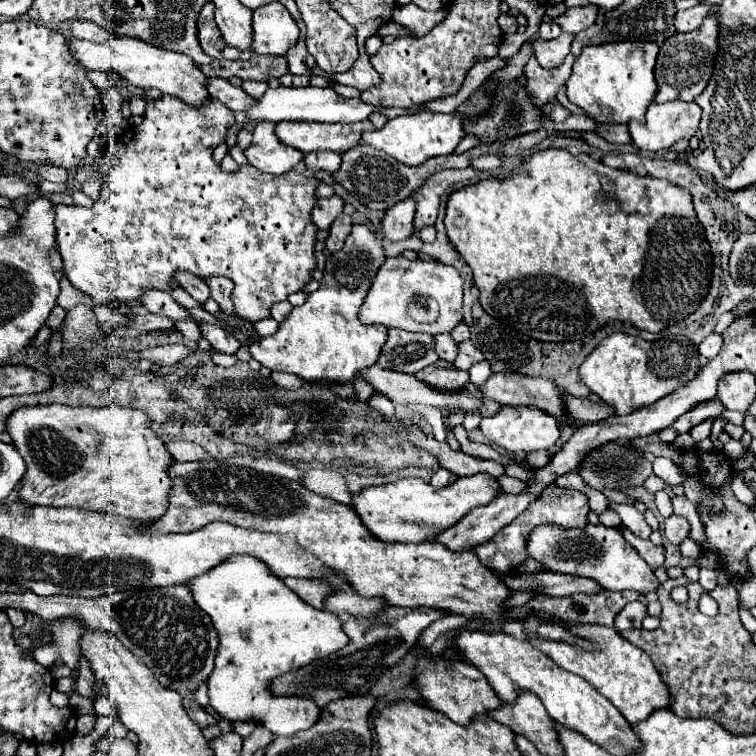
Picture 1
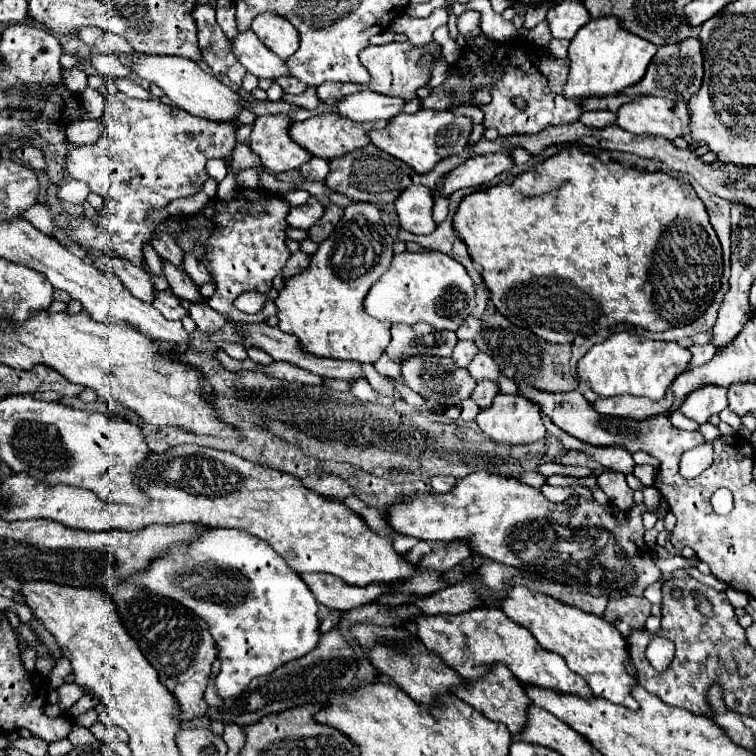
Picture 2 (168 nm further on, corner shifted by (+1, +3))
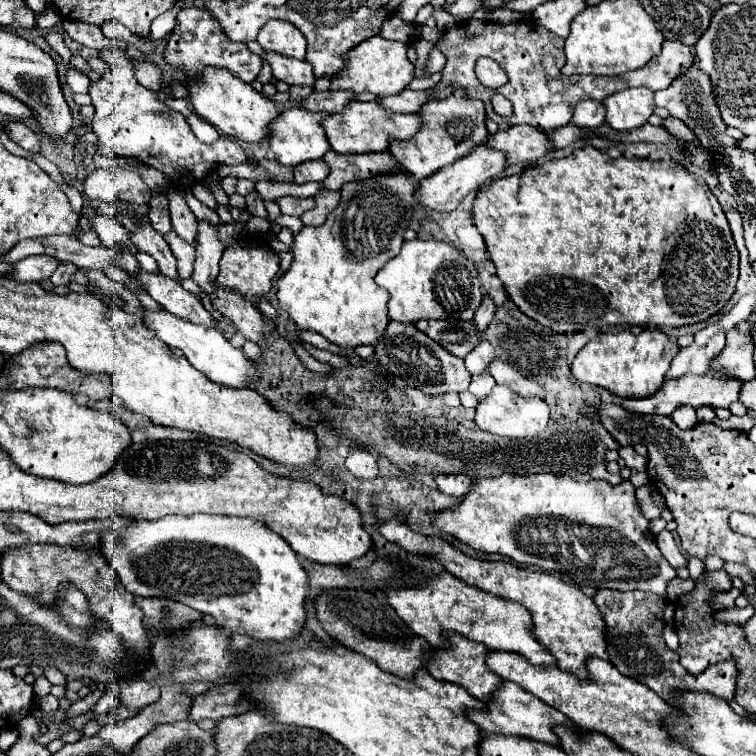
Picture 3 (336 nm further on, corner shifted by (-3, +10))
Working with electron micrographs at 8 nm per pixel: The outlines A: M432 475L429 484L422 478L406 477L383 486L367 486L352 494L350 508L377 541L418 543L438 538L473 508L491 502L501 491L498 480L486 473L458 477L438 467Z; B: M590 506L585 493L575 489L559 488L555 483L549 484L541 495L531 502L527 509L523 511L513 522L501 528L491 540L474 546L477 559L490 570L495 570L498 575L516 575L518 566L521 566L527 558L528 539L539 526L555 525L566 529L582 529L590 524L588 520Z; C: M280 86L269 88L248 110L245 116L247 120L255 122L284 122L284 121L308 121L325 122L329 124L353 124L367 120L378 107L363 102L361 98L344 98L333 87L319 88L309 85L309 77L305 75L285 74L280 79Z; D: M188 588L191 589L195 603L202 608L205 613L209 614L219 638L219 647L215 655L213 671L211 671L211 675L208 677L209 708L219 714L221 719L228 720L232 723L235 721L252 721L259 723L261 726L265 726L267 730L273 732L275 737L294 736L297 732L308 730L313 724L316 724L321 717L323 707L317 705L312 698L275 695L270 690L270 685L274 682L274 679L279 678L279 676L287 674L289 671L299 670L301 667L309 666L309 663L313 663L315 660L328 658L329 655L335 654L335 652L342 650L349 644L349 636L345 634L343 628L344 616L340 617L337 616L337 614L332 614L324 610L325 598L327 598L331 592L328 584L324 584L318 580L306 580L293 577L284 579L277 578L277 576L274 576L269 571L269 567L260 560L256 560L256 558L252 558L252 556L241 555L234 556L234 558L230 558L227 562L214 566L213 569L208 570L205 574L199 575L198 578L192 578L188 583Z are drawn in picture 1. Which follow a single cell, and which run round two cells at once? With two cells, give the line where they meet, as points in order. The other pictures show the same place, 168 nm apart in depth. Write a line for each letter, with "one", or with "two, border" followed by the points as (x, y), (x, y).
A: two, border (457, 476), (451, 483), (443, 487), (434, 487), (430, 482)
B: one
C: two, border (281, 85), (295, 86), (309, 86)
D: two, border (284, 579), (283, 582), (303, 601), (323, 609)

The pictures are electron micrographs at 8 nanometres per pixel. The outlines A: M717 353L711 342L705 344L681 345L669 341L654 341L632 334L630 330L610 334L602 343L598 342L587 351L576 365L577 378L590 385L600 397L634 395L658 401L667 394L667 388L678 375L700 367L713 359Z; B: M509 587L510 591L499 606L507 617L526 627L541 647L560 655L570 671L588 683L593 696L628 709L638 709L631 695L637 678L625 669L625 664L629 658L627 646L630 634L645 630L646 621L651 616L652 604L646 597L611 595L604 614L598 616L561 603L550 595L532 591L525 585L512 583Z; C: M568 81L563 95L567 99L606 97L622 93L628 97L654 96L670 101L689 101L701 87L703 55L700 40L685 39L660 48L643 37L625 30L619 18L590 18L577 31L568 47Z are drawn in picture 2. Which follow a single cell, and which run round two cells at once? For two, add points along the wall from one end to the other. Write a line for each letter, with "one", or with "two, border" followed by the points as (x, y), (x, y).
A: two, border (686, 345), (685, 347), (691, 354), (687, 369)
B: two, border (600, 616), (607, 620), (627, 641)
C: two, border (658, 48), (647, 64), (645, 72), (639, 81), (626, 86), (621, 92)

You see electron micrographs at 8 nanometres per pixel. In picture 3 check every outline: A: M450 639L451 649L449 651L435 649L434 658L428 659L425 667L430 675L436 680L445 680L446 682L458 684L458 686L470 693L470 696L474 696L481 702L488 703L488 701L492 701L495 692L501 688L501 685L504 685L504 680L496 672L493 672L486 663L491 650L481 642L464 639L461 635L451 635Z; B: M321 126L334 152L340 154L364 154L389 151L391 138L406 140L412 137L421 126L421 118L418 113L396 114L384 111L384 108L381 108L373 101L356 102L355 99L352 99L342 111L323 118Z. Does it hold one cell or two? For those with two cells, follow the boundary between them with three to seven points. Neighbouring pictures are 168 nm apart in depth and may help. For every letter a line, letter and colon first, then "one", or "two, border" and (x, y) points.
A: one
B: one

